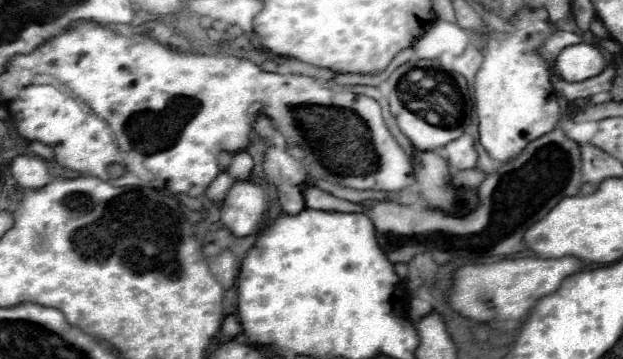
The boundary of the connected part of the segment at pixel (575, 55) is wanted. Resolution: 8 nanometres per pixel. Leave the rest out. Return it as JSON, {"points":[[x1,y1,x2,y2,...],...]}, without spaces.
{"points":[[577,43,565,47,553,61,553,73,563,81,585,81,599,75,605,69,603,55,589,43]]}

